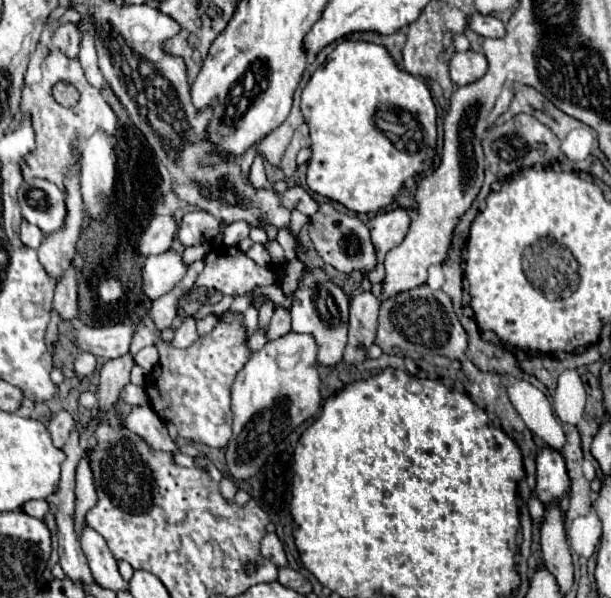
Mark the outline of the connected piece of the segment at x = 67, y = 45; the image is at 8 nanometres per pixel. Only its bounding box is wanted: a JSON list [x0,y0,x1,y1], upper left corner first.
[51,23,81,59]

